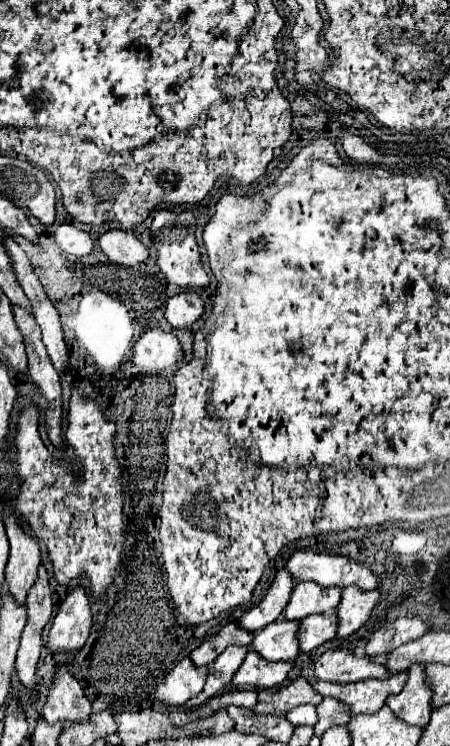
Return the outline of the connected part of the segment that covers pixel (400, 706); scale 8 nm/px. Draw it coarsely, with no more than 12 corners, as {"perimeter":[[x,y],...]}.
{"perimeter":[[411,666],[403,690],[385,706],[405,724],[425,728],[431,690],[423,666]]}

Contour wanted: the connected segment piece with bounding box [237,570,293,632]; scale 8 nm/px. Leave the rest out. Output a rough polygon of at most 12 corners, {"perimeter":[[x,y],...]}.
{"perimeter":[[277,572],[265,598],[237,624],[257,632],[287,606],[293,578]]}

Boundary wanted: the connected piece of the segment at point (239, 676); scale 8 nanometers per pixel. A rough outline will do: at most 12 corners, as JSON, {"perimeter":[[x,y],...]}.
{"perimeter":[[249,650],[231,678],[235,688],[273,688],[291,662],[267,662]]}

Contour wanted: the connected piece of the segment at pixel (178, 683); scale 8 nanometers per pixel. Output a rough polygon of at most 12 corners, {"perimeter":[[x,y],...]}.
{"perimeter":[[183,658],[149,700],[181,706],[197,696],[209,668]]}

